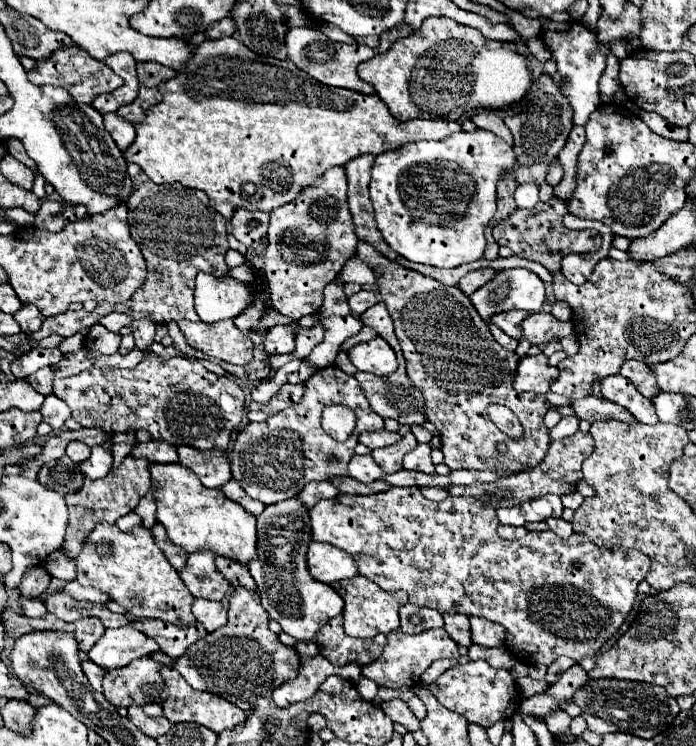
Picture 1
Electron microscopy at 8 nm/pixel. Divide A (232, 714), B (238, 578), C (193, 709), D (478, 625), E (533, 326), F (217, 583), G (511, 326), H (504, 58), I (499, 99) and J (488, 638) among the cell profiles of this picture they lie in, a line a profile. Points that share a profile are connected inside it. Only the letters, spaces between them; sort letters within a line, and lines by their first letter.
A C
B
D J
E
F
G
H I

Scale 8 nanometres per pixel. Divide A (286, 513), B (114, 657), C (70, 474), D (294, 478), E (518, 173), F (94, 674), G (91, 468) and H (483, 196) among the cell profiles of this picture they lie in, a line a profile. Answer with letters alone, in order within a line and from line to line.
A
B
C
D
E H
F
G

